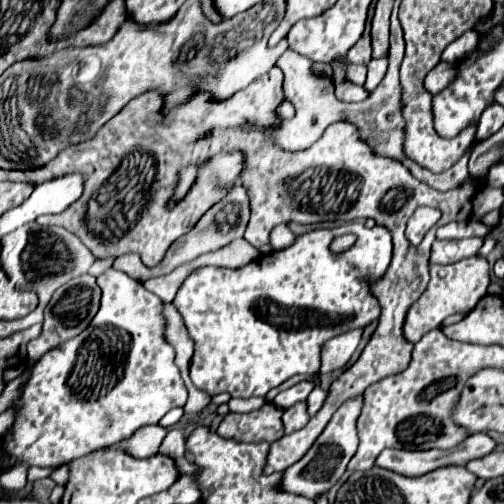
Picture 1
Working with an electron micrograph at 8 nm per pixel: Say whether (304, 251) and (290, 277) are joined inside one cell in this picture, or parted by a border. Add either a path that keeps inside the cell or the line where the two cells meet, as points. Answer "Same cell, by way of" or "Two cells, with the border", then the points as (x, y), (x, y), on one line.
Same cell, by way of (292, 262)

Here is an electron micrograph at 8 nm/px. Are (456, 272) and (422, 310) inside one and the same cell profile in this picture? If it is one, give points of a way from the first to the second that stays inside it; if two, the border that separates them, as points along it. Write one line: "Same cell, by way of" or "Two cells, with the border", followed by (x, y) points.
Same cell, by way of (447, 297)

